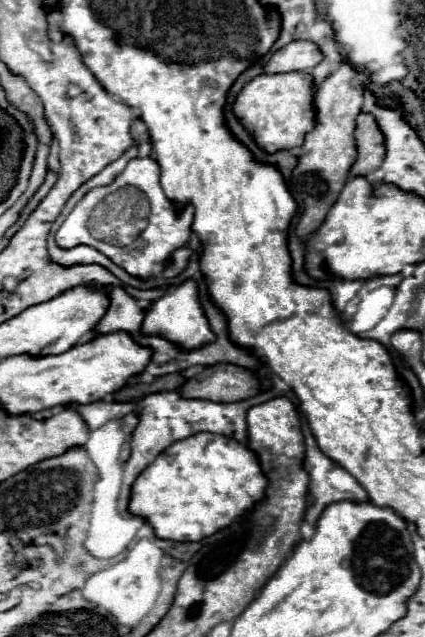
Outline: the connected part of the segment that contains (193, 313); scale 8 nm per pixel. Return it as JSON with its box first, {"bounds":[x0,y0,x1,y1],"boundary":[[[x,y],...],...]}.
{"bounds":[143,279,215,349],"boundary":[[[187,279],[185,283],[177,285],[173,291],[165,293],[163,297],[159,297],[157,301],[151,303],[147,317],[143,321],[143,333],[145,335],[163,335],[175,343],[179,343],[183,349],[195,349],[201,347],[205,341],[213,341],[215,335],[209,327],[209,321],[205,319],[205,311],[201,307],[199,301],[199,293],[197,293],[197,281]]]}

